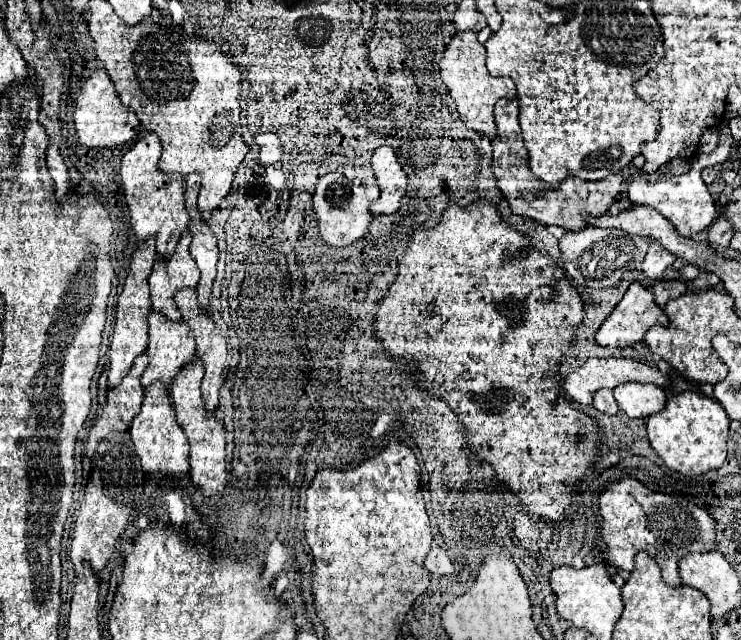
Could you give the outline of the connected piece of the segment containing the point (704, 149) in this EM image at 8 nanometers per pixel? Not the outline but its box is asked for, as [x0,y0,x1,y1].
[700,129,718,153]

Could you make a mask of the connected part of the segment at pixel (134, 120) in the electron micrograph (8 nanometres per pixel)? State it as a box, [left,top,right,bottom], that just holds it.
[74,69,140,149]

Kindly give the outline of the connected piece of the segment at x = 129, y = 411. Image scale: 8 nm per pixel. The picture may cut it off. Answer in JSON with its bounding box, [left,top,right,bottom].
[87,355,148,457]

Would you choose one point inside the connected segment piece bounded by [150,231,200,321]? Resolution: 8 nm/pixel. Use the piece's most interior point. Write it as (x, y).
(180, 272)

